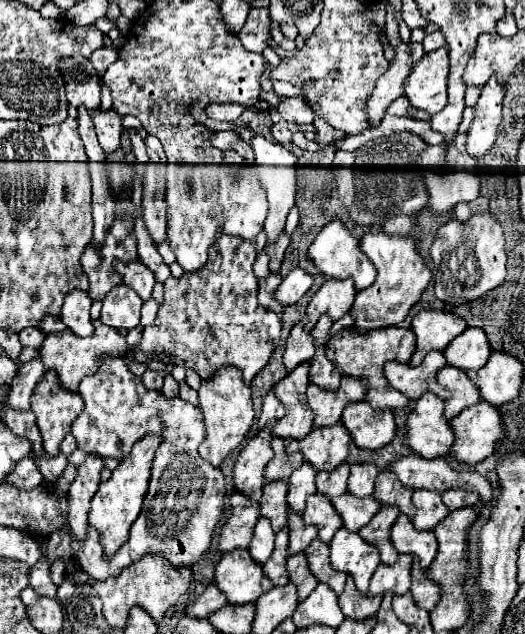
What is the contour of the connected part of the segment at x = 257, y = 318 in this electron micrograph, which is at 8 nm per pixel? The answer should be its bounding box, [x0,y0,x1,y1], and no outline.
[133,234,281,384]

